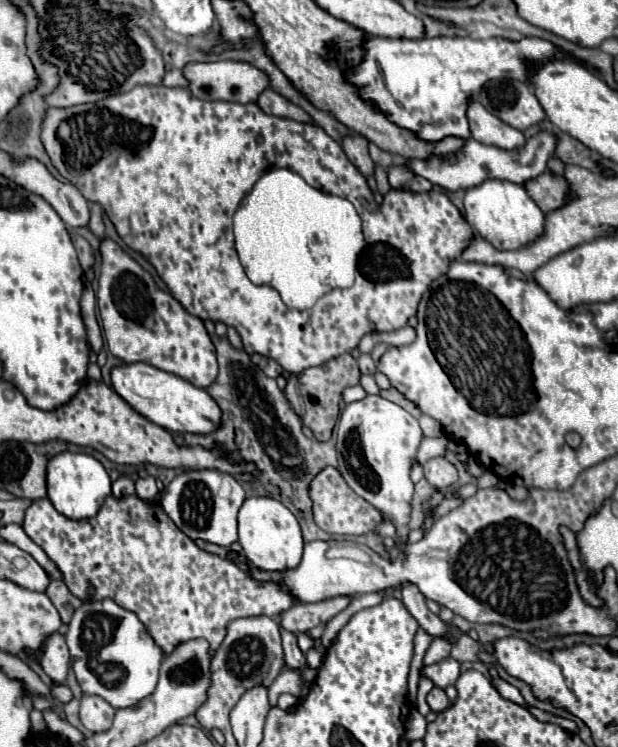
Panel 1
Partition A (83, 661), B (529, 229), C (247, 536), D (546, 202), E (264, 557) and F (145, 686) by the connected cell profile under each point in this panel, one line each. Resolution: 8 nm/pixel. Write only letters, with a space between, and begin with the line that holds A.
A F
B
C E
D

